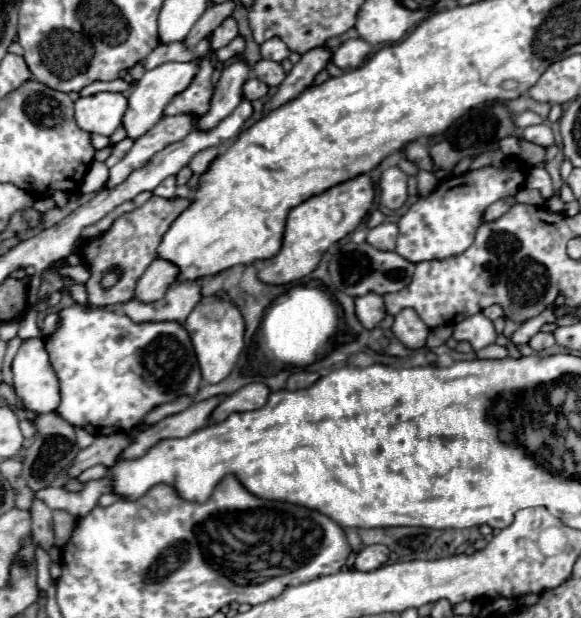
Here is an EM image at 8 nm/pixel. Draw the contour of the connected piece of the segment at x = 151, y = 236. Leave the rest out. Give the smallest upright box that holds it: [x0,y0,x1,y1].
[80,196,190,306]

